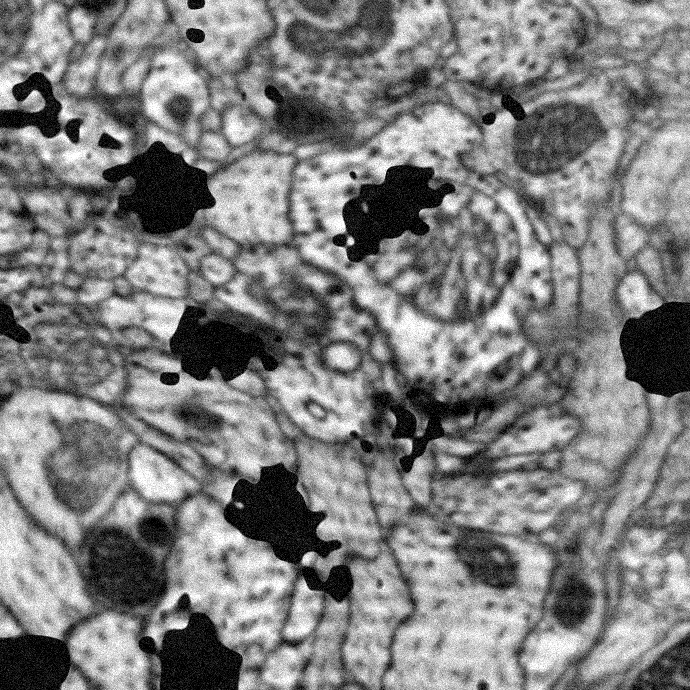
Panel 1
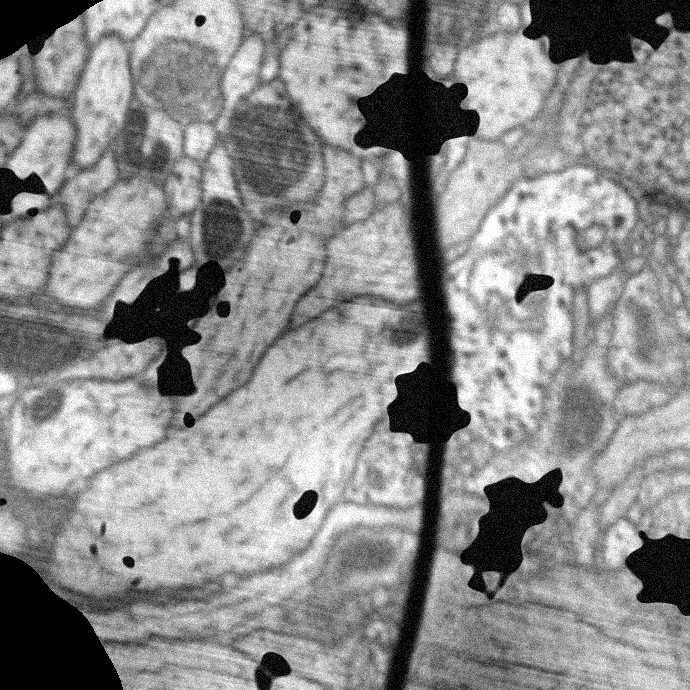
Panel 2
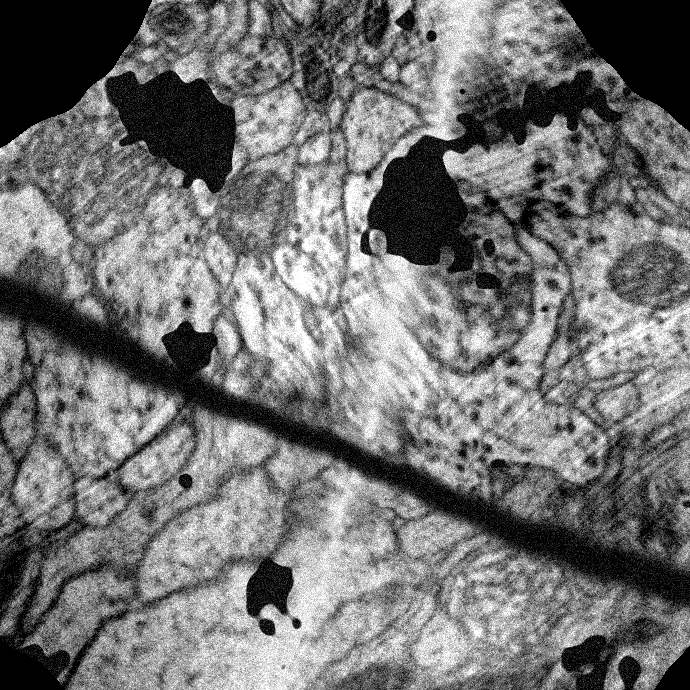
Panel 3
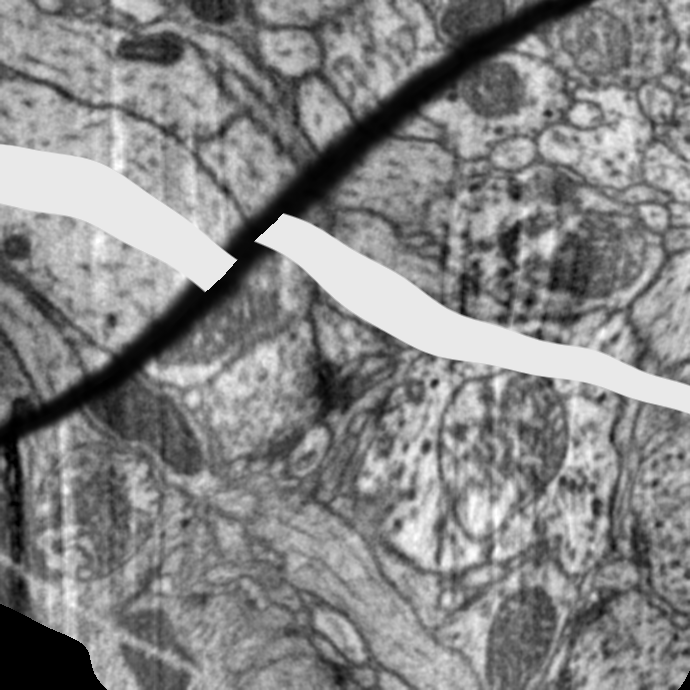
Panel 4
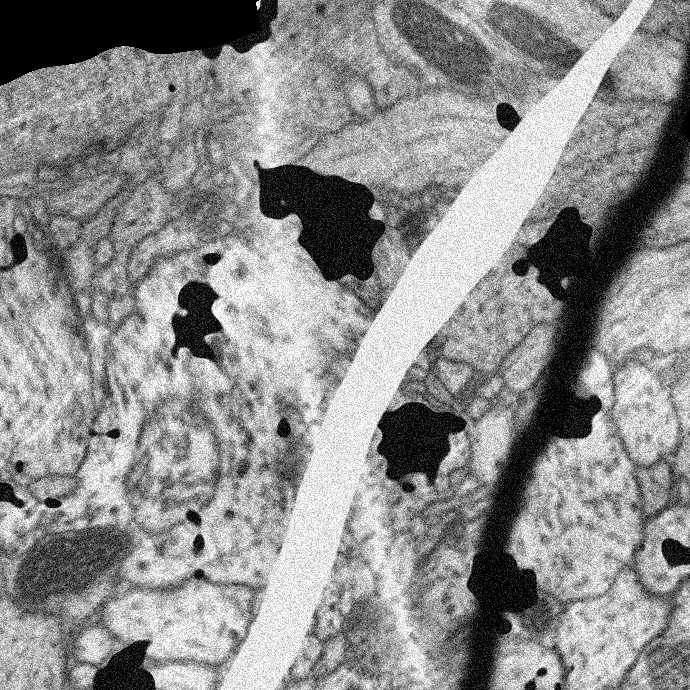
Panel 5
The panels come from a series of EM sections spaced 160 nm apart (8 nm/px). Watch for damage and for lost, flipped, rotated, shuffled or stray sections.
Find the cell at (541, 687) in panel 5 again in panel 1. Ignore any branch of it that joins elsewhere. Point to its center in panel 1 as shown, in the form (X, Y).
(57, 446)

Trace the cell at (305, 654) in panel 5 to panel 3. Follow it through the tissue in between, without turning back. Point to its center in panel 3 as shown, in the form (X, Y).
(315, 149)

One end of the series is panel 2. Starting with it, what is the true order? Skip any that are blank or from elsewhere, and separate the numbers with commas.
2, 4, 1, 3, 5

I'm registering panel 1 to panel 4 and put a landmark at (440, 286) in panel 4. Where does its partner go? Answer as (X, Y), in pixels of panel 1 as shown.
(383, 384)

